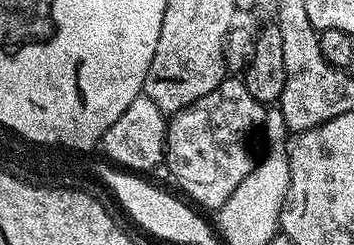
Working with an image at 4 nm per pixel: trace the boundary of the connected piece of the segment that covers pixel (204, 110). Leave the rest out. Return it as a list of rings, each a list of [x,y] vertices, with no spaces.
[[[226,79],[215,87],[215,91],[203,95],[203,99],[172,114],[165,135],[163,165],[169,168],[170,175],[182,189],[180,192],[194,206],[210,211],[221,209],[223,203],[231,199],[235,187],[251,175],[259,160],[259,138],[263,133],[265,110],[266,106],[247,91],[244,80]]]

